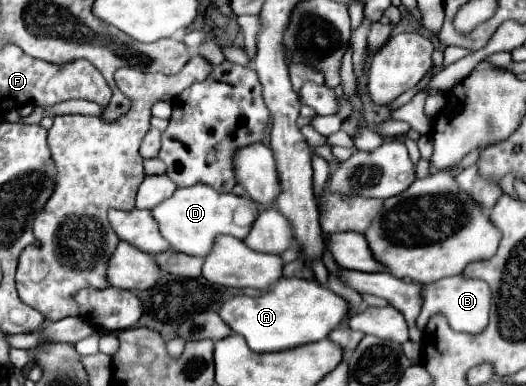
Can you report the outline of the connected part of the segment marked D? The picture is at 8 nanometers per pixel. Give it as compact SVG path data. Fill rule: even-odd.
M193 185L185 189L177 189L171 199L159 203L153 211L155 221L159 223L161 235L171 243L171 249L183 251L185 255L205 257L211 253L217 235L233 235L237 239L245 239L251 231L253 221L259 215L259 207L249 197L239 197L233 193L217 193L213 187L207 185ZM237 209L243 211L243 223L239 225L235 219Z

